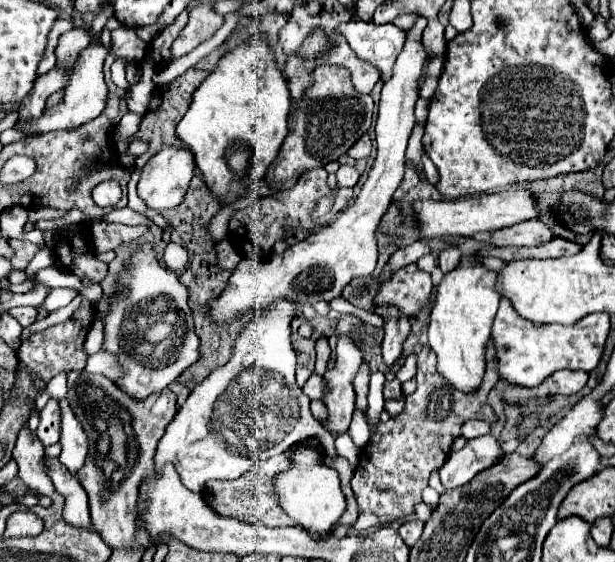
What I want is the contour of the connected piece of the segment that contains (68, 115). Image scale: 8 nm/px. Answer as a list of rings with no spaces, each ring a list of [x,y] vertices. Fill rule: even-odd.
[[[100,43],[100,45],[88,45],[86,49],[82,49],[82,53],[78,55],[78,61],[74,65],[70,83],[64,91],[64,99],[52,107],[46,109],[42,113],[42,117],[34,119],[34,121],[22,121],[22,125],[18,125],[18,131],[32,135],[32,133],[48,133],[48,131],[58,131],[58,129],[76,129],[88,121],[92,121],[94,117],[98,117],[104,111],[106,105],[106,83],[104,83],[104,73],[102,73],[102,65],[104,59],[108,55],[108,49]]]

